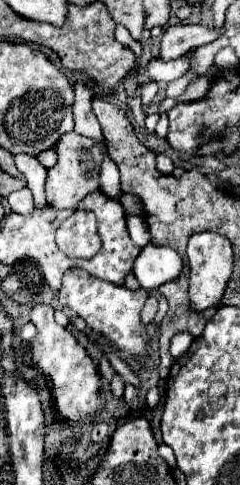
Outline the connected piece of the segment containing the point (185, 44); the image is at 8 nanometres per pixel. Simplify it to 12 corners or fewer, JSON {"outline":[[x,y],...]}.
{"outline":[[177,24],[165,30],[159,56],[179,58],[187,50],[223,36],[223,28]]}

